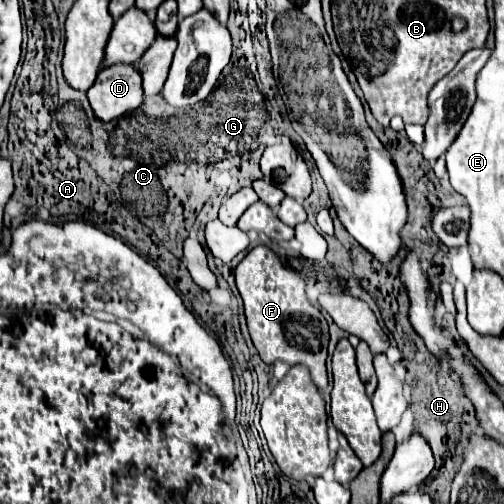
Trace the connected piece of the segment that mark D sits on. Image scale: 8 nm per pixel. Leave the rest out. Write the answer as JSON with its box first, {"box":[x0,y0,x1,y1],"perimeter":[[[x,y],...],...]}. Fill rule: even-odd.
{"box":[88,65,144,121],"perimeter":[[[136,65],[104,67],[98,73],[96,83],[88,89],[88,101],[90,101],[96,117],[102,119],[102,121],[114,121],[114,119],[120,119],[126,113],[132,113],[134,109],[138,109],[144,103],[140,71],[136,69]]]}

